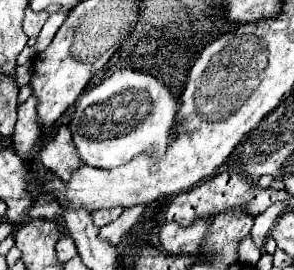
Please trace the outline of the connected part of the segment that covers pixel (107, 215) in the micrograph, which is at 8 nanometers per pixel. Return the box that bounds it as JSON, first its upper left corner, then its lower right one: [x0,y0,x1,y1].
[92,207,122,227]

